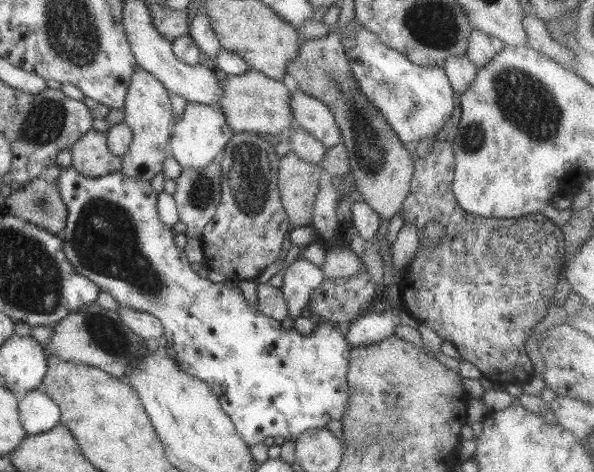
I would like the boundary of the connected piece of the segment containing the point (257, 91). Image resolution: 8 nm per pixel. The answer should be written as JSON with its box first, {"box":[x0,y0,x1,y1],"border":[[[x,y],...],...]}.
{"box":[216,70,292,138],"border":[[[248,70],[238,76],[227,76],[218,82],[222,98],[216,102],[223,112],[226,125],[232,132],[265,132],[280,138],[290,130],[292,110],[288,104],[290,93],[280,80],[272,80],[258,71]]]}

